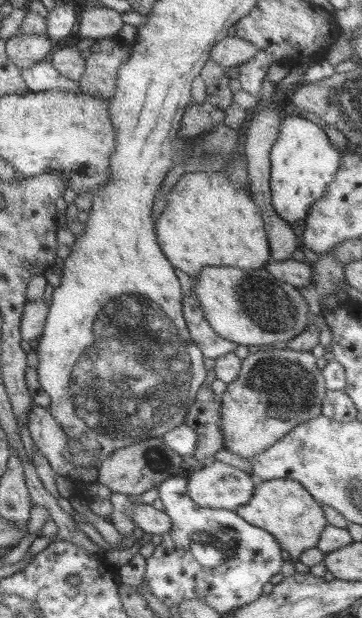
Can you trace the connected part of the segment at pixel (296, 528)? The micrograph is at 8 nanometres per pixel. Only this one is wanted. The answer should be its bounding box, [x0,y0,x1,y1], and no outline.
[235,479,328,560]

